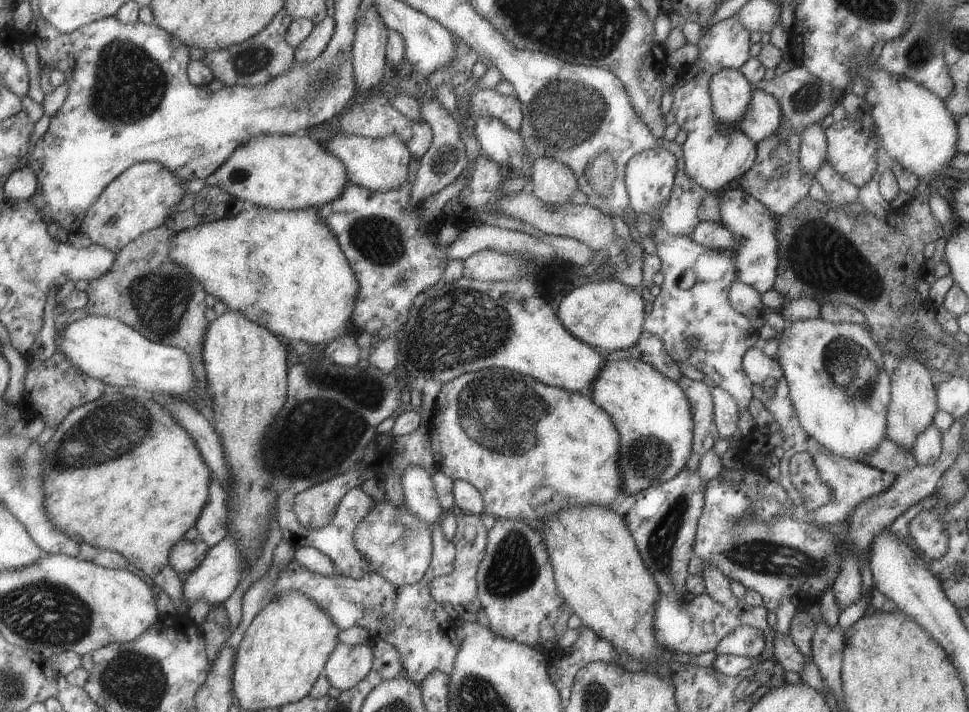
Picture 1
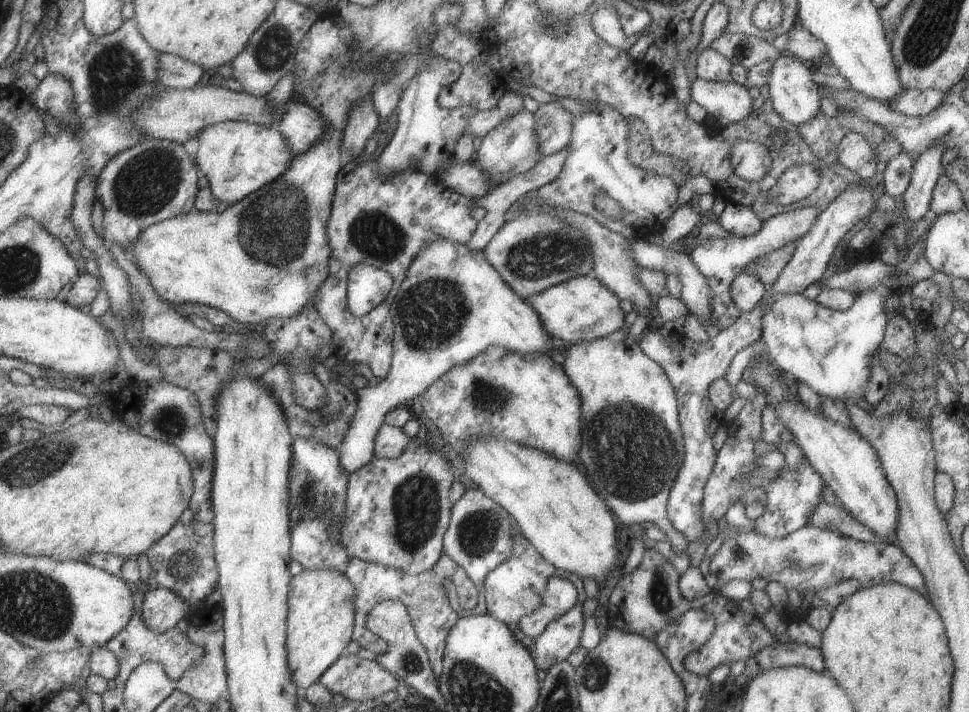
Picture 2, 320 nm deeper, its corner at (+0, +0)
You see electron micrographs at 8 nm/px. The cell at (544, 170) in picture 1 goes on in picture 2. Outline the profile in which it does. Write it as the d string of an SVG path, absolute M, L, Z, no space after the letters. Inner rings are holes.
M557 101L539 104L534 114L534 131L540 155L550 155L568 144L572 114Z

